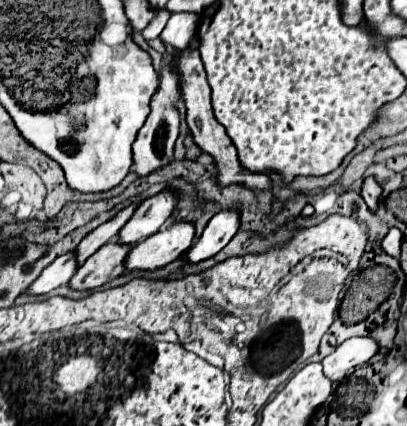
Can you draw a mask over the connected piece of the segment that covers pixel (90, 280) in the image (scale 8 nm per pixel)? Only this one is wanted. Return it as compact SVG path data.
M109 242L101 246L101 250L93 254L93 258L85 260L85 264L71 278L69 286L77 290L95 290L103 286L125 270L125 258L129 256L131 248L131 244L121 242Z

